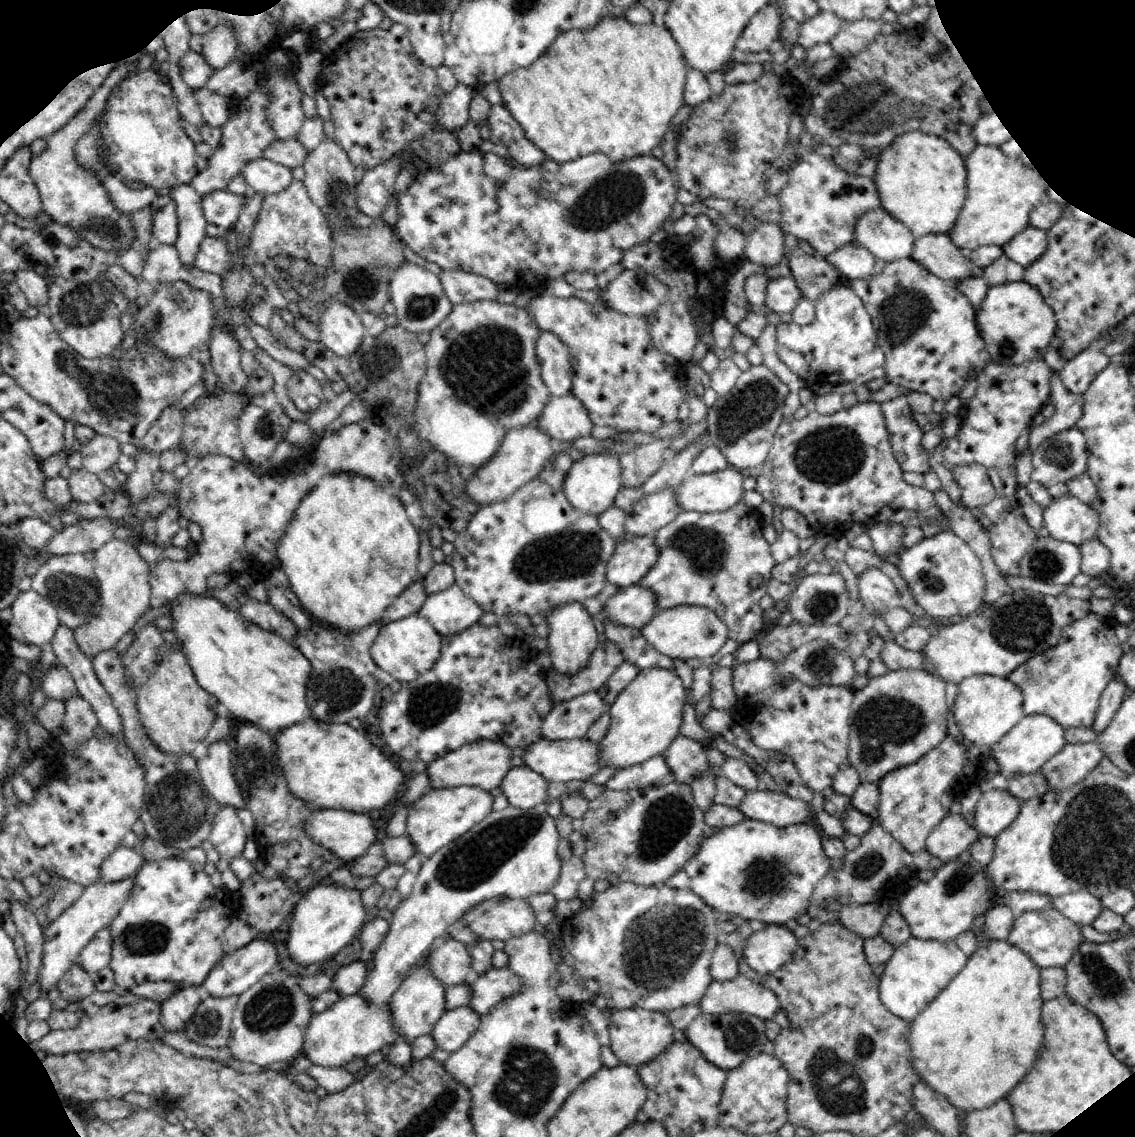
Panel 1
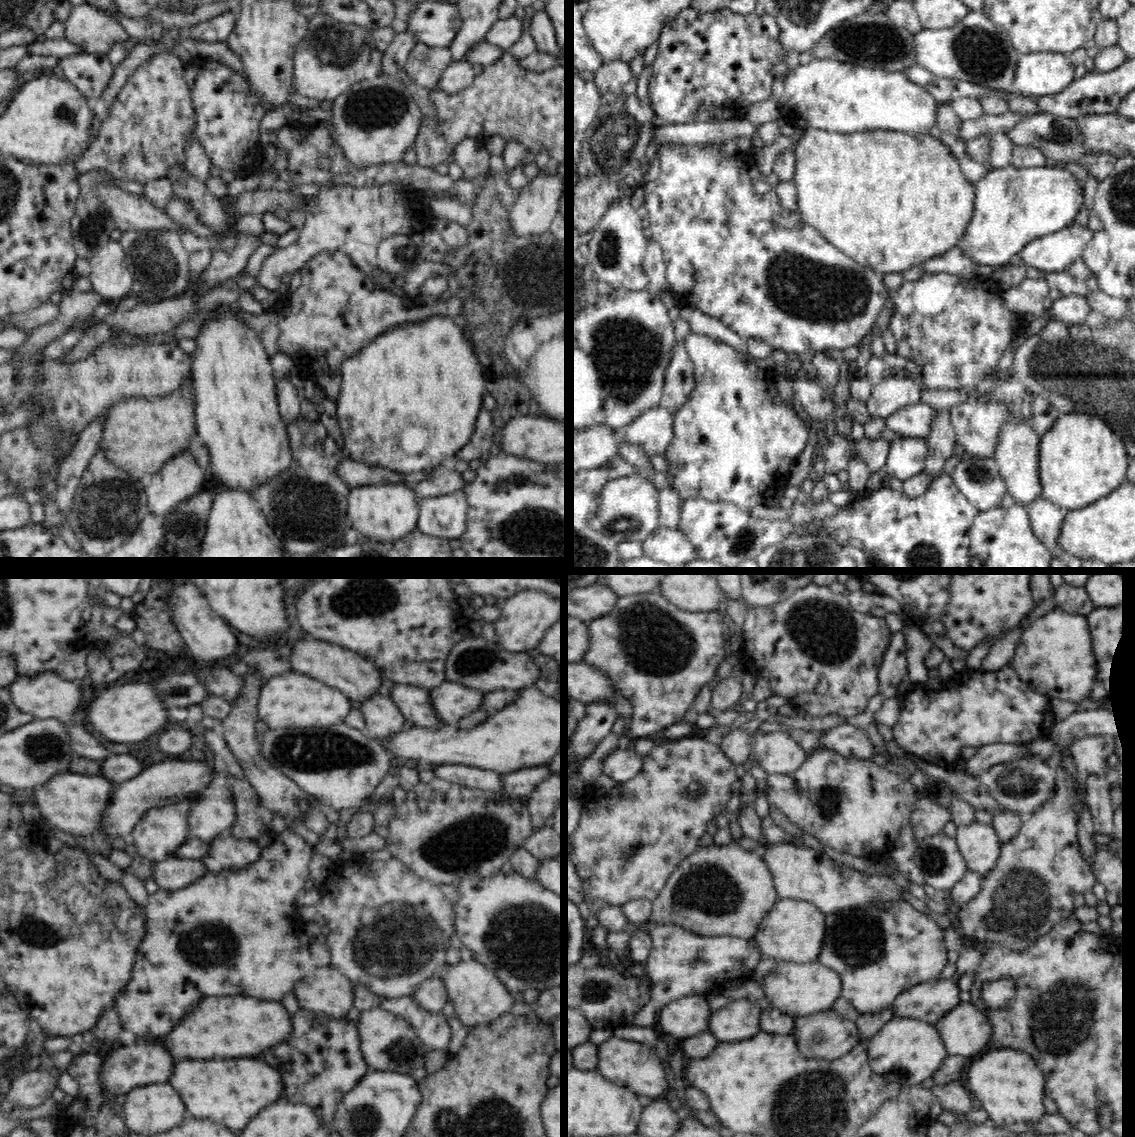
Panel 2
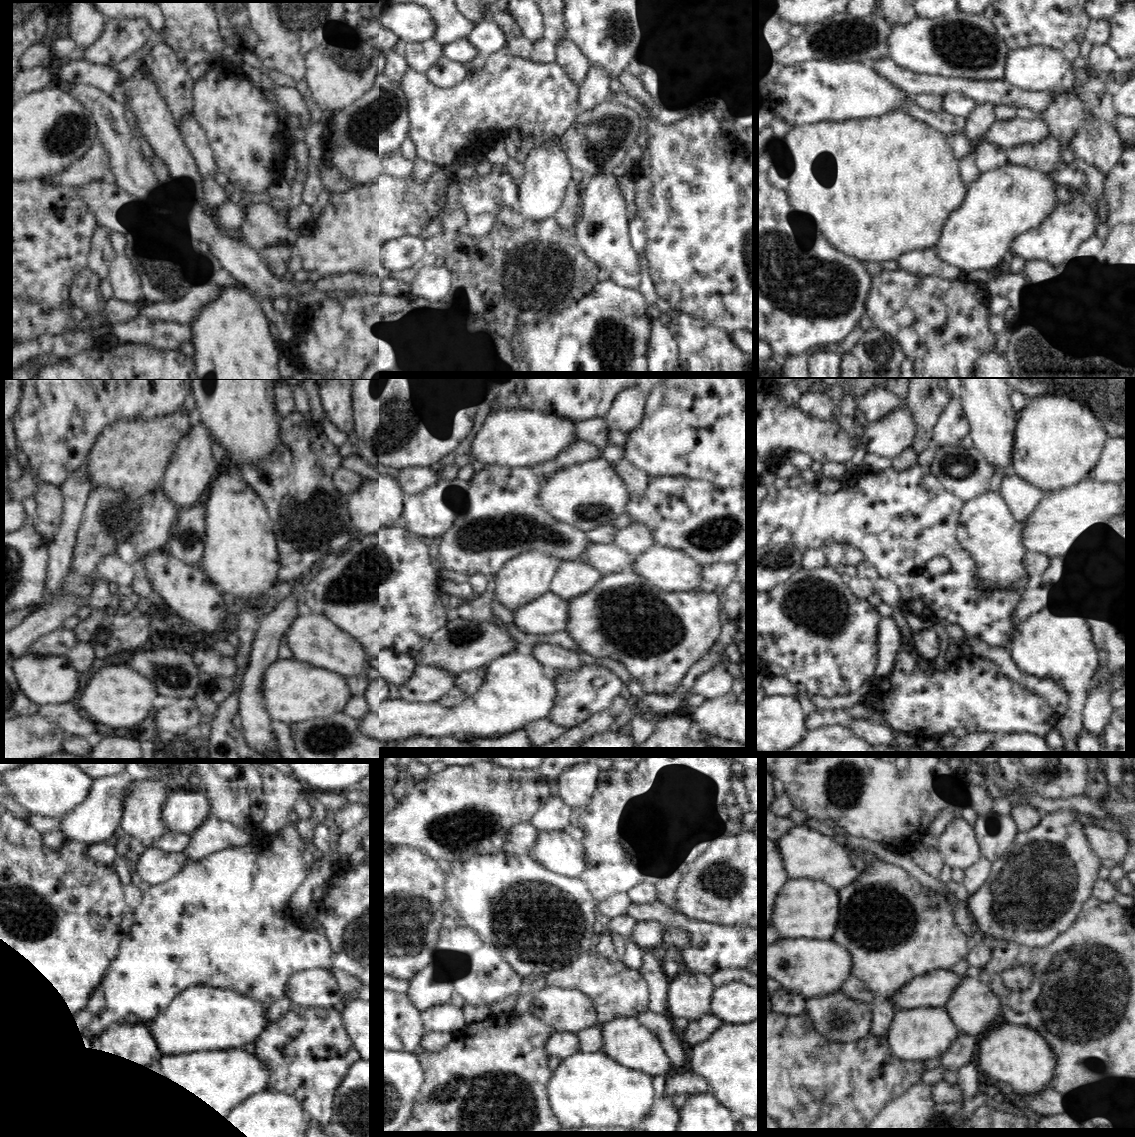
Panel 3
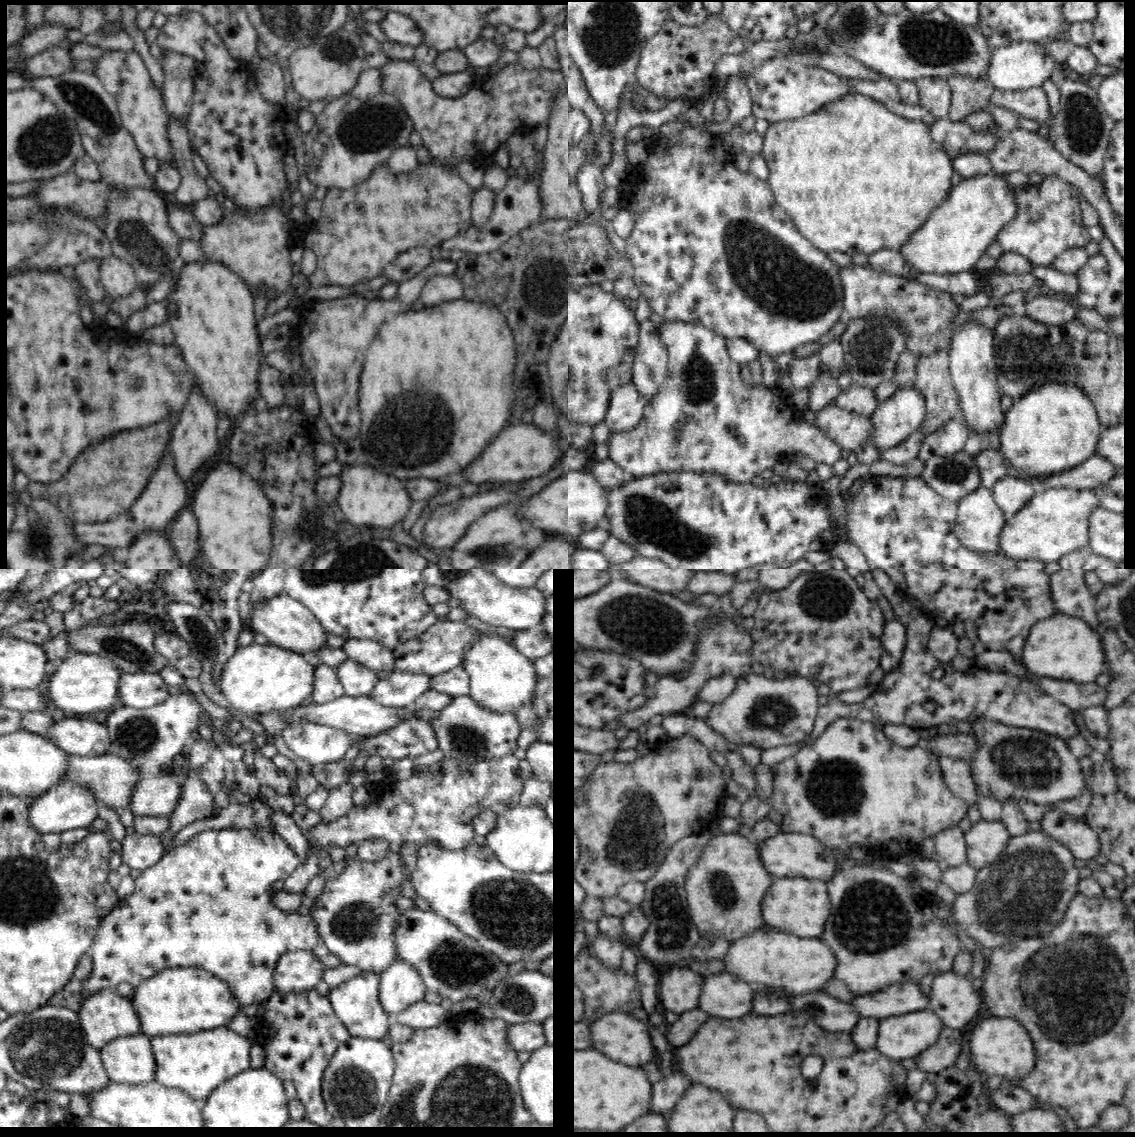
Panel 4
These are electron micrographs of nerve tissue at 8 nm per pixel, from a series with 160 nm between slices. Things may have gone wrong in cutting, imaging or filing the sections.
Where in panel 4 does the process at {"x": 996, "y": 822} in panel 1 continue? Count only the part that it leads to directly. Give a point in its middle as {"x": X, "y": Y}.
{"x": 722, "y": 996}

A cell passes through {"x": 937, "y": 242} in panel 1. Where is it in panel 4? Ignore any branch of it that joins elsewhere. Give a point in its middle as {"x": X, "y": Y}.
{"x": 1012, "y": 494}

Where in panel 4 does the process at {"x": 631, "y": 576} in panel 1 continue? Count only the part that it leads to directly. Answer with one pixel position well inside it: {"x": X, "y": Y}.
{"x": 584, "y": 581}

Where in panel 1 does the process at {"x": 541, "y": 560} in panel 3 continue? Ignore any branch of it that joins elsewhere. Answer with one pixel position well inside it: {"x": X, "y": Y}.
{"x": 573, "y": 638}

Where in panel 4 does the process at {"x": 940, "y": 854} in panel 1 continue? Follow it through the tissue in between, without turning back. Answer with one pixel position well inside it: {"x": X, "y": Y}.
{"x": 679, "y": 992}

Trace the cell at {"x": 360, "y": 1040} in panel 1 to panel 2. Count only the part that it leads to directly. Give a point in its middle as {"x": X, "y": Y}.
{"x": 72, "y": 802}

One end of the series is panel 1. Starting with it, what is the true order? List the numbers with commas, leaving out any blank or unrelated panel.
1, 2, 3, 4

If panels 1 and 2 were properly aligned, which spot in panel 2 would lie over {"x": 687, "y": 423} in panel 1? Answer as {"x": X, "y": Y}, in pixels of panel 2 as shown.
{"x": 757, "y": 523}

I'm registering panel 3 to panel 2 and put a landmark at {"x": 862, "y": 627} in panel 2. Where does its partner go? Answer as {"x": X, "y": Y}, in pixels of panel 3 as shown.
{"x": 865, "y": 614}

